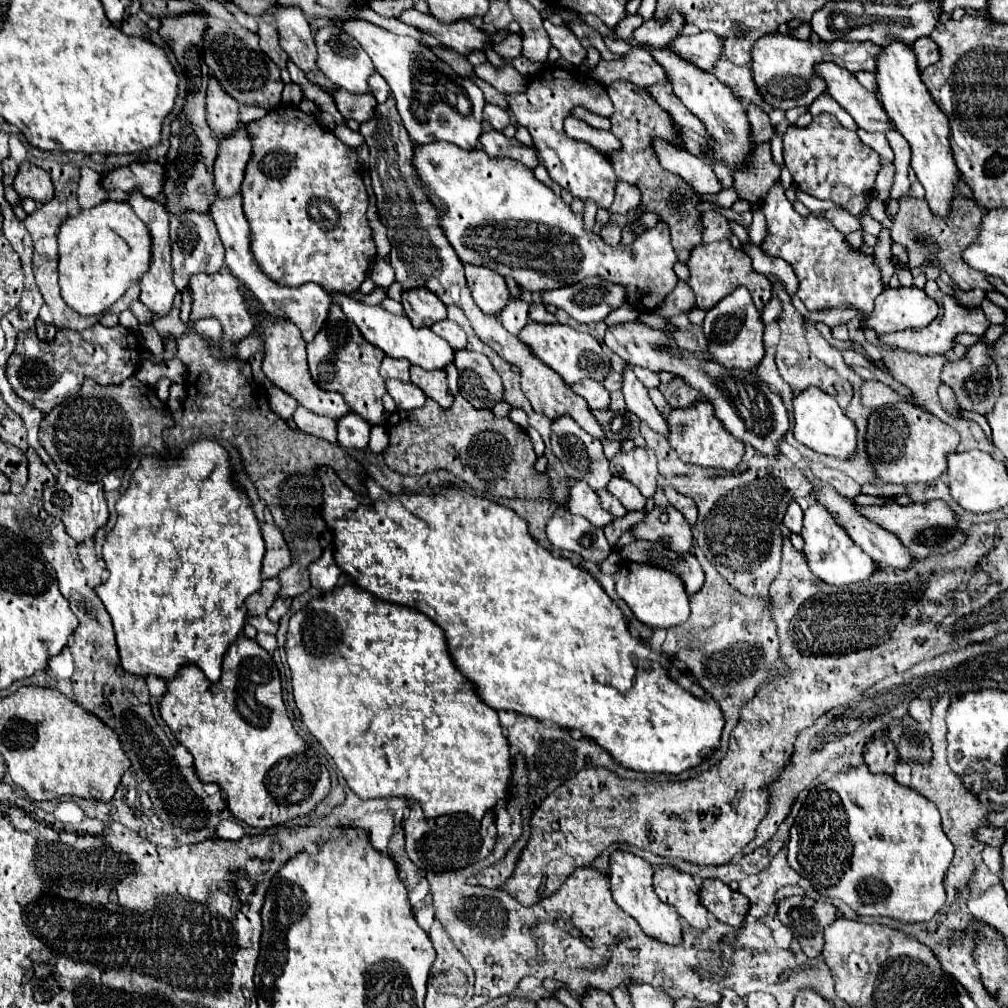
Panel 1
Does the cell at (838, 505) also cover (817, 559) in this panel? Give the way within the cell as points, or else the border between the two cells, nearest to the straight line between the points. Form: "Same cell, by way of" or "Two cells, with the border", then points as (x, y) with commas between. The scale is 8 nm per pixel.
Two cells, with the border (817, 503), (828, 509), (828, 512), (831, 512), (836, 522), (848, 533), (848, 536), (864, 550)

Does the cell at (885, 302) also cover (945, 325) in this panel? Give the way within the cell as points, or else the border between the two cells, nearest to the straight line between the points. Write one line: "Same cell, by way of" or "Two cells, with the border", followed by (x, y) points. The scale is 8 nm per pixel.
Two cells, with the border (904, 331), (907, 329), (925, 328), (939, 315), (938, 303), (931, 296), (928, 296), (928, 293), (923, 289)

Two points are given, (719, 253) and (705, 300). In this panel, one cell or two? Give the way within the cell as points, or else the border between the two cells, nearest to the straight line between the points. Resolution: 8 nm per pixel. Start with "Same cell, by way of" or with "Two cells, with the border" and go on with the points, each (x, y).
Same cell, by way of (715, 278)

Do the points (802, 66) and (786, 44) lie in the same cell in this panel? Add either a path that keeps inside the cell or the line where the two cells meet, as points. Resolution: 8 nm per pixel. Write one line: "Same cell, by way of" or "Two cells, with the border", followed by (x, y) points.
Same cell, by way of (808, 59)

